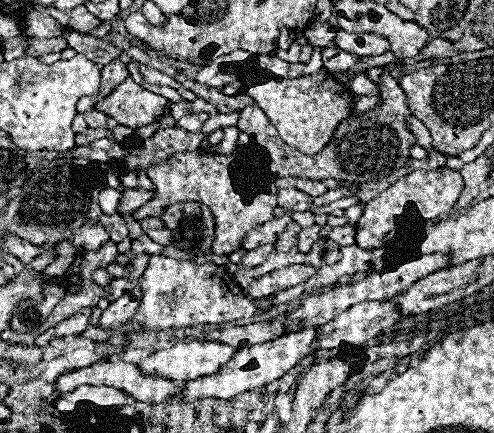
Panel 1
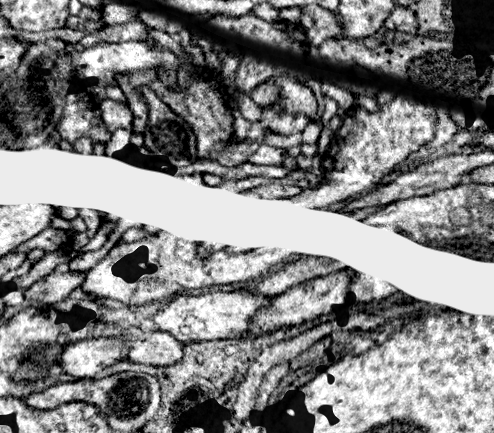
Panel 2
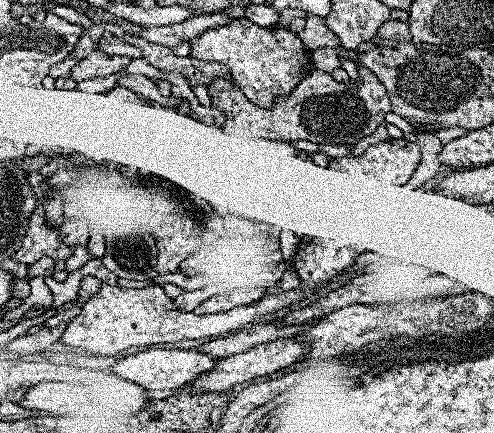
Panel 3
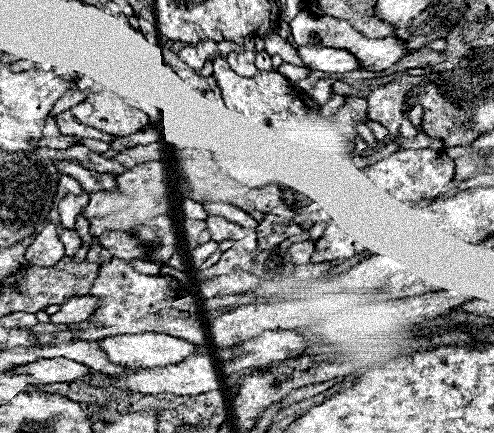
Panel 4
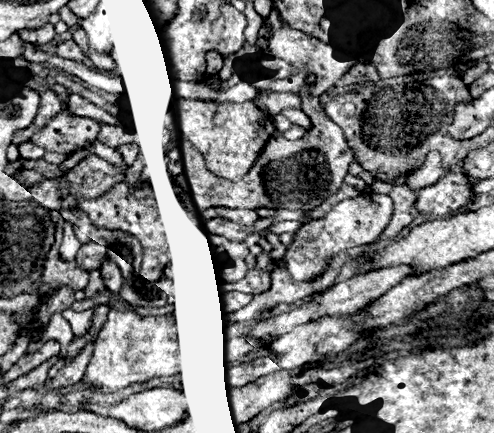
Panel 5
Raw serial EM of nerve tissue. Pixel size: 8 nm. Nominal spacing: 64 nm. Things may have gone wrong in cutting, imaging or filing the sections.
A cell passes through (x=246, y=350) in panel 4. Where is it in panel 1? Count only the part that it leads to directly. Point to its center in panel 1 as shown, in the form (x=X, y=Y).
(x=363, y=323)

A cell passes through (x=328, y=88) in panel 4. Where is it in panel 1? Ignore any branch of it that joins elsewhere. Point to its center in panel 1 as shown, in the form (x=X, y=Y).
(x=361, y=85)

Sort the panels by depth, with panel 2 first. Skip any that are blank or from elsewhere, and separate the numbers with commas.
2, 3, 5, 1, 4

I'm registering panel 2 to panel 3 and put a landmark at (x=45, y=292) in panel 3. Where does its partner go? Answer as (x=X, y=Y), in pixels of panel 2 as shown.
(x=76, y=225)

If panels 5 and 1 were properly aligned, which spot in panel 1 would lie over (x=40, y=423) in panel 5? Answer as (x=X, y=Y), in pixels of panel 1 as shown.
(x=79, y=373)

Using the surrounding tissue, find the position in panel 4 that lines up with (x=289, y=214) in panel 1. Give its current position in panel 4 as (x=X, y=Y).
(x=213, y=243)

